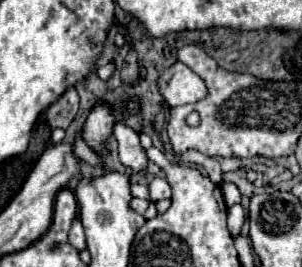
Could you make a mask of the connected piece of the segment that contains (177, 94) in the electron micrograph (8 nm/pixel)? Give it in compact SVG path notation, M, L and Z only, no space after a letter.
M175 62L161 74L159 90L171 108L199 102L207 94L205 82L183 62Z

